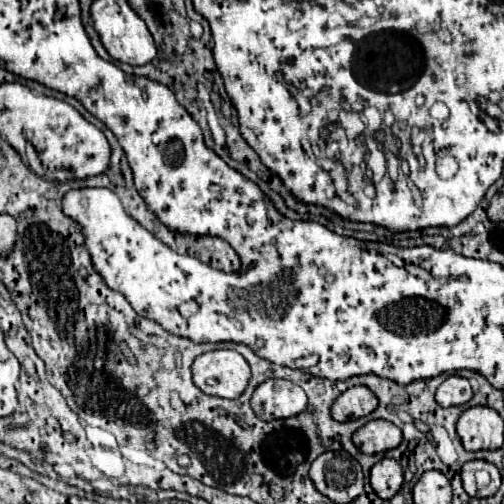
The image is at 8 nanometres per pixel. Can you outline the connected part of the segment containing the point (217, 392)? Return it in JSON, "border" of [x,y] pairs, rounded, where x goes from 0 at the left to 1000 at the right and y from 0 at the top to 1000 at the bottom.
{"border":[[[423,694],[387,710],[379,726],[383,762],[435,790],[474,790],[486,774],[498,734],[486,710],[466,694]]]}

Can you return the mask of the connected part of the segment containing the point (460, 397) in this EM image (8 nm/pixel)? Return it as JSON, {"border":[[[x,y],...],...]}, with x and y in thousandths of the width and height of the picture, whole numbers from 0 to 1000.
{"border":[[[891,746],[863,778],[863,794],[871,806],[891,810],[891,806],[911,806],[931,798],[938,786],[935,778],[935,762],[915,750],[915,746]]]}

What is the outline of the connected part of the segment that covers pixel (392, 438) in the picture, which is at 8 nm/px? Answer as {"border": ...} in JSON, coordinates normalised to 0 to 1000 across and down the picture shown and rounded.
{"border":[[[736,833],[700,861],[700,877],[720,901],[756,901],[780,893],[796,881],[796,873],[796,853],[768,833]]]}

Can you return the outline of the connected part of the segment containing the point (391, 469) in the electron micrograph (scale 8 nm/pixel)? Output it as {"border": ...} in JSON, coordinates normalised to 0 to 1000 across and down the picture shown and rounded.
{"border":[[[760,909],[736,929],[736,968],[752,988],[760,992],[780,988],[796,972],[796,960],[800,960],[800,933],[784,913]]]}

